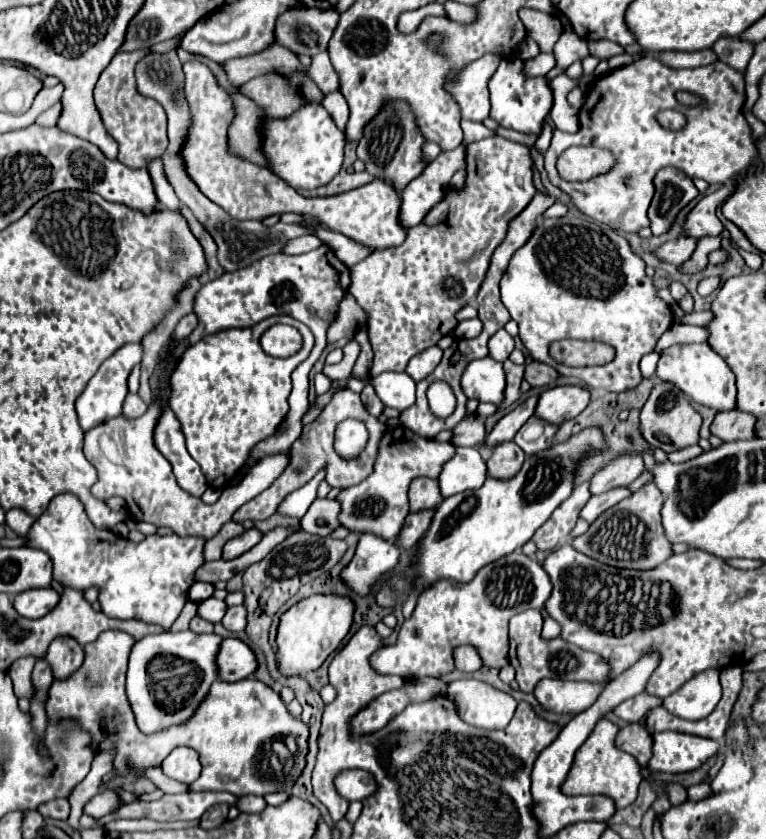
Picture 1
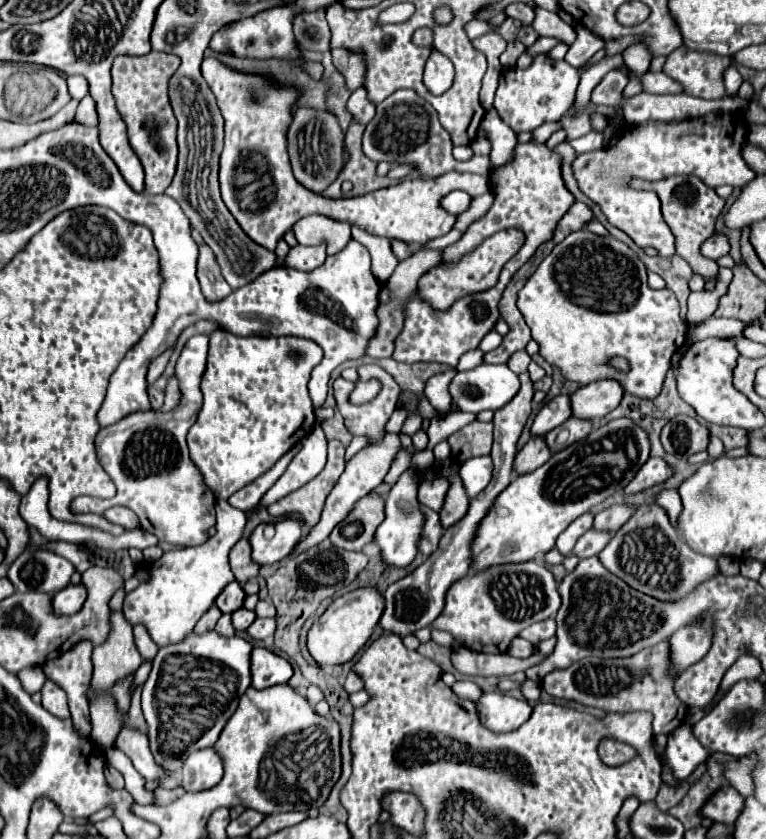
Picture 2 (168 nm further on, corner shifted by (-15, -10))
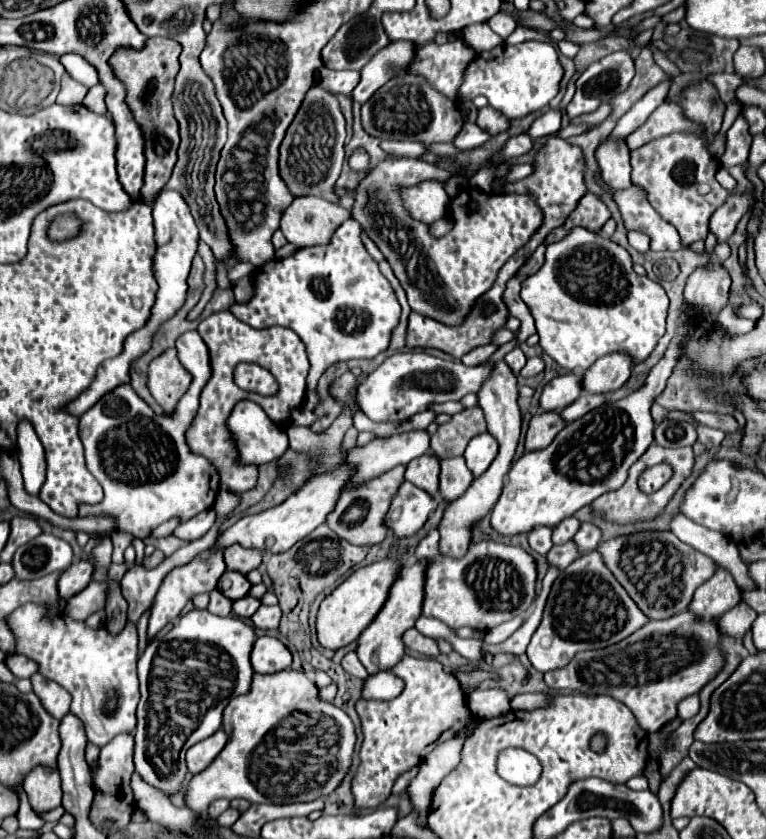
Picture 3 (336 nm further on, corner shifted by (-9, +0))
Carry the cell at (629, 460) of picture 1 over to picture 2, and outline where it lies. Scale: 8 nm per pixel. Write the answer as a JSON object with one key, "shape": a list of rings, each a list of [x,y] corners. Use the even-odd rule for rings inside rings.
{"shape":[[[613,504],[609,508],[605,508],[603,512],[599,512],[595,516],[595,524],[593,526],[599,526],[599,528],[605,528],[605,530],[619,530],[629,518],[631,514],[635,512],[637,508],[635,506],[629,506],[629,504]]]}

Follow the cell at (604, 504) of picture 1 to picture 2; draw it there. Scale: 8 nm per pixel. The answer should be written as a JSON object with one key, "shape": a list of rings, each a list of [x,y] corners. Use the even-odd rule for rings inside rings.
{"shape":[[[591,528],[577,540],[577,546],[575,546],[573,554],[577,554],[579,558],[595,556],[607,546],[609,540],[611,540],[611,532],[609,530],[595,530],[595,528]]]}

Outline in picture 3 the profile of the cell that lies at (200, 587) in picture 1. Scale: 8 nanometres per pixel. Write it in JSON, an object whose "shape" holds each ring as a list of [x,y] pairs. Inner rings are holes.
{"shape":[[[225,572],[221,582],[219,582],[219,590],[229,596],[231,600],[237,600],[237,598],[243,598],[249,594],[249,588],[251,588],[251,582],[241,576],[239,572]],[[229,584],[229,586],[227,586]]]}

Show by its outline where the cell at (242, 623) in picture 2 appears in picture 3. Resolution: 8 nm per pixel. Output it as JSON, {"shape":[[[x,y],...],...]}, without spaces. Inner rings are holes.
{"shape":[[[243,596],[243,598],[239,598],[239,600],[233,602],[233,614],[241,616],[241,618],[251,618],[257,612],[259,606],[261,606],[261,602],[257,598]]]}

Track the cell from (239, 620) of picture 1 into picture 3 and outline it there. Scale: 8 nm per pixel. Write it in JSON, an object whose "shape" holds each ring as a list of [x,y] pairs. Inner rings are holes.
{"shape":[[[263,606],[251,616],[253,624],[261,630],[275,630],[281,620],[281,608],[279,606]]]}

